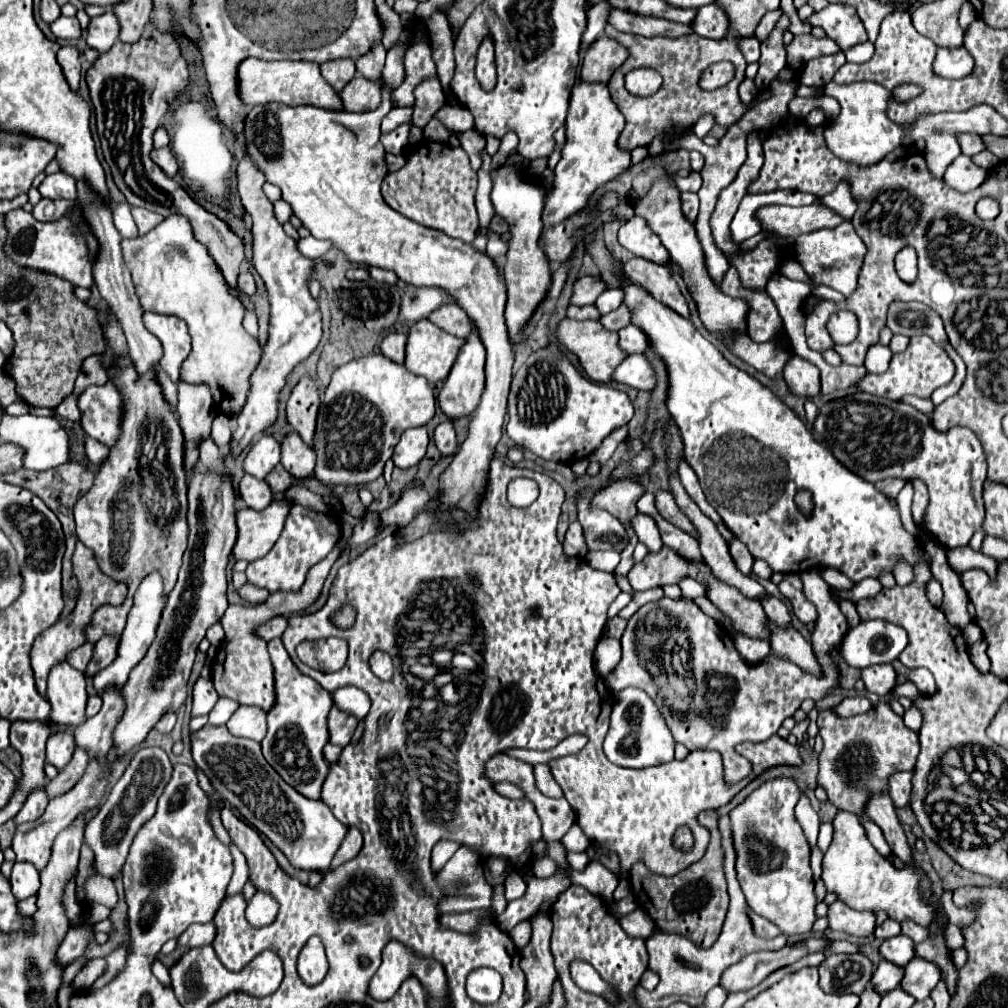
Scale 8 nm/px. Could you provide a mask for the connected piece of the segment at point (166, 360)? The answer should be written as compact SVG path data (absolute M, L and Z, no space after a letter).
M145 312L143 322L145 328L155 334L163 344L161 368L173 382L179 382L181 364L191 352L191 338L187 334L185 322L181 322L177 316L155 312Z

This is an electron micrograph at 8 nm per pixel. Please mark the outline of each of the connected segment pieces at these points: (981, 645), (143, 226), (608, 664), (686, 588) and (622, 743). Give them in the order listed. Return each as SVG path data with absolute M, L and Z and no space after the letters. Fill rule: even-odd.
M979 640L979 642L975 642L975 644L971 644L971 646L969 646L969 656L971 656L973 664L975 664L981 672L990 671L990 660L987 658L985 648L987 648L985 640Z
M131 208L133 212L133 218L135 218L135 224L139 228L139 234L147 234L149 230L153 230L161 220L163 216L147 210L147 208Z
M601 638L595 648L595 668L602 678L605 678L621 660L621 644L615 638Z
M681 578L679 588L681 588L683 596L687 596L687 598L703 596L703 586L701 586L697 580L693 580L693 578Z
M637 688L621 690L611 710L611 726L603 742L605 756L617 766L647 768L647 766L657 766L673 760L673 746L675 746L675 740L661 712L657 710L655 702L643 690L637 690Z

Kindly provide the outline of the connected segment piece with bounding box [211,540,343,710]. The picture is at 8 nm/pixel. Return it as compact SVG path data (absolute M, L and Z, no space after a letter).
M339 540L335 550L321 564L315 564L313 568L309 568L305 584L299 592L275 592L259 606L229 606L225 610L225 614L221 618L221 626L225 630L225 640L221 642L217 654L211 662L211 668L213 668L211 680L213 680L213 686L219 696L229 696L229 700L237 700L239 704L261 706L263 710L269 710L273 706L273 700L275 700L273 666L271 666L271 660L267 654L267 640L261 640L257 634L253 634L253 630L257 630L261 624L269 622L275 616L297 614L303 608L307 608L309 604L313 604L323 588L323 582L333 566L333 562L341 554L341 546L343 546L343 540Z

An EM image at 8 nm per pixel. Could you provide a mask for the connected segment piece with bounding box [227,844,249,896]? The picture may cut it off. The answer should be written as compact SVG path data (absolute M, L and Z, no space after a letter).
M229 844L229 852L231 852L231 856L233 856L233 876L231 876L231 882L229 882L229 888L227 888L227 896L241 892L243 884L245 884L247 878L249 878L247 862L245 862L245 856L239 852L239 848L233 846L233 844Z

